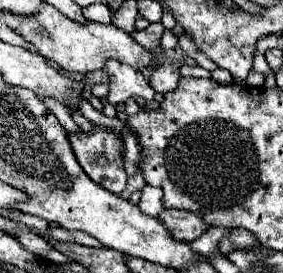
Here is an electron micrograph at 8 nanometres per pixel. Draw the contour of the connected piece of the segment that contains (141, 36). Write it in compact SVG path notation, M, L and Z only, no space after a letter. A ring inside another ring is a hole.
M154 22L146 30L140 30L140 32L136 30L134 32L134 40L140 42L142 46L146 46L148 50L156 50L156 48L160 48L162 32L164 32L164 26L160 22Z

